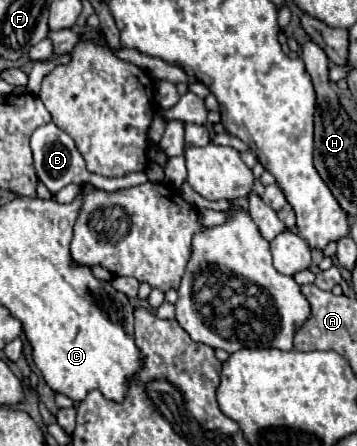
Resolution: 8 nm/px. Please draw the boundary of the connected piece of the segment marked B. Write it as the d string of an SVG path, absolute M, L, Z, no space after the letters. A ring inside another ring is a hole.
M48 122L48 124L40 126L40 128L36 128L36 132L32 134L30 146L32 146L32 154L34 154L36 174L52 194L56 194L60 188L64 188L64 186L68 186L72 182L96 182L96 178L92 174L88 174L84 158L80 156L72 136L68 136L56 124Z

